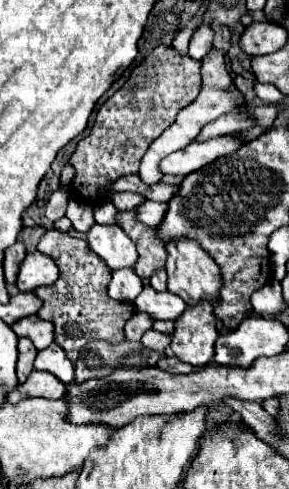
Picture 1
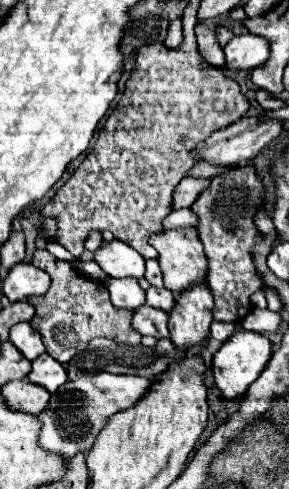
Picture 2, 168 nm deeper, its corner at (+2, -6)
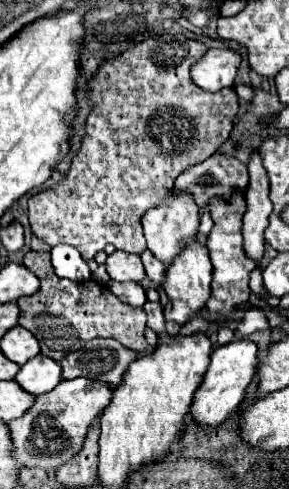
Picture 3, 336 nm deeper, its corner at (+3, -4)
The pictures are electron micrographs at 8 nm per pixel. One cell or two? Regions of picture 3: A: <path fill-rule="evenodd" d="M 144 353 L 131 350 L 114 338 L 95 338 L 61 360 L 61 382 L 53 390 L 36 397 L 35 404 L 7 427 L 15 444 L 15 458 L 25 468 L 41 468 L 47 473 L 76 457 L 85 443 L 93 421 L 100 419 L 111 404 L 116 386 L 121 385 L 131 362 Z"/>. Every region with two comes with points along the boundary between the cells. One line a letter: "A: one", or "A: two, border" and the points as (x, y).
A: two, border (63, 379), (79, 376), (89, 377), (106, 381), (115, 387)

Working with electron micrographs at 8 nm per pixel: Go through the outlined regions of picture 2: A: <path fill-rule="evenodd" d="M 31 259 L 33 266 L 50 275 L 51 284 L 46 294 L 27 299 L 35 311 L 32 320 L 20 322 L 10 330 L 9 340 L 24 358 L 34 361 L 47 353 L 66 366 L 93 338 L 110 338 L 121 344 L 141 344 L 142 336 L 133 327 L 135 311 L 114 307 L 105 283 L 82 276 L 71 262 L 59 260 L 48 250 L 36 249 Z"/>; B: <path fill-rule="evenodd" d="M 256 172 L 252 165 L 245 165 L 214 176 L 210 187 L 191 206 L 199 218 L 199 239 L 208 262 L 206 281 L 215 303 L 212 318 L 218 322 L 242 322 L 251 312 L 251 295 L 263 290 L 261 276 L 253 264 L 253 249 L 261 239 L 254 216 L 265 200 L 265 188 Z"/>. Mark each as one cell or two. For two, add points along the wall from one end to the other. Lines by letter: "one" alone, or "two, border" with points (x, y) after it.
A: two, border (29, 322), (39, 333), (45, 352)
B: one

